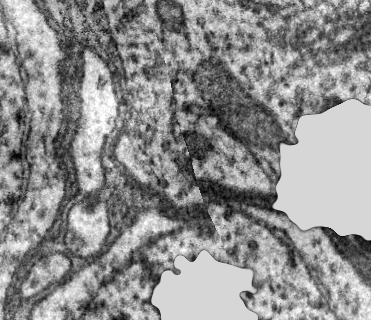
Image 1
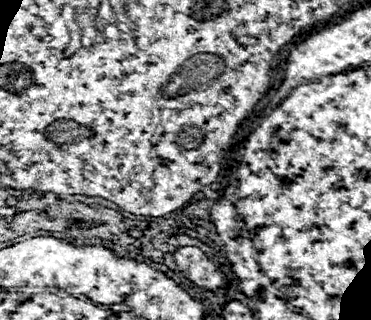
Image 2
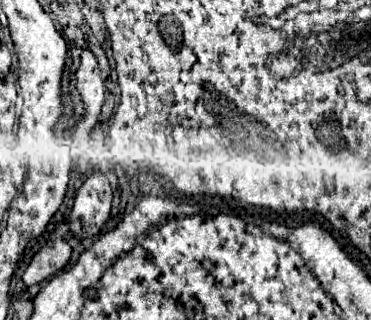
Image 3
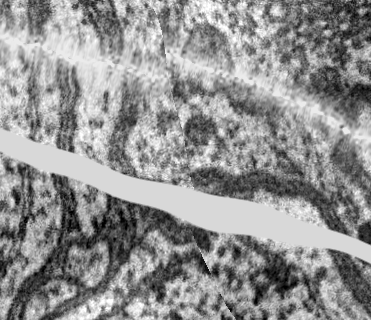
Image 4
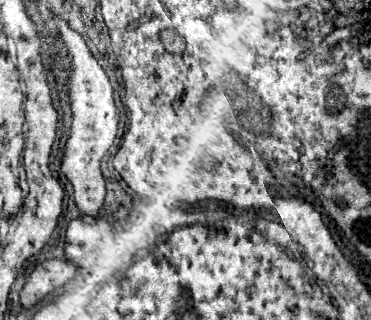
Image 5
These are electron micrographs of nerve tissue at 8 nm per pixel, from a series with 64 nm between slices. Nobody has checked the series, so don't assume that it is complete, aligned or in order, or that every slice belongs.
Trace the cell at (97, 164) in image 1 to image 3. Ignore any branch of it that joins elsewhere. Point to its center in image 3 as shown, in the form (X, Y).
(90, 84)

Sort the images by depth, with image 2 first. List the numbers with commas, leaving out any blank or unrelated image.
2, 3, 1, 5, 4

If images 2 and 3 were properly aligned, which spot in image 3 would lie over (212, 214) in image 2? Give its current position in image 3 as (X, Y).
(147, 199)

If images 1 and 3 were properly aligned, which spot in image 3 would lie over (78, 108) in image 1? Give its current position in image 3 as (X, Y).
(69, 97)

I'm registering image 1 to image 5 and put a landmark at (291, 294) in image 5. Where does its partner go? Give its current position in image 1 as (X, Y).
(276, 276)

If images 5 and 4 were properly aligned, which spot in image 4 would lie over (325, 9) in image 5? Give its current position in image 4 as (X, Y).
(320, 0)

